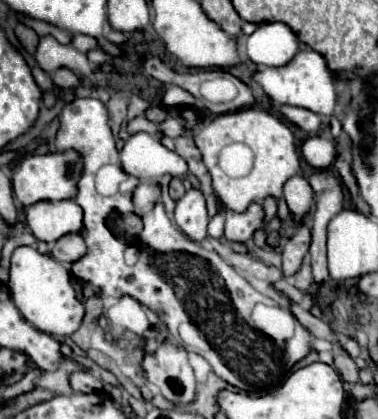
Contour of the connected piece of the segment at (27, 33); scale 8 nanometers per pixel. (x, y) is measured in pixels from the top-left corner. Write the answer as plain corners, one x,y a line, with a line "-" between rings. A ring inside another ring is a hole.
18,22
18,24
16,24
16,36
18,36
18,40
22,42
22,46
26,48
26,52
30,52
30,54
36,52
38,34
36,34
32,28
28,28
28,26
24,26
22,22

